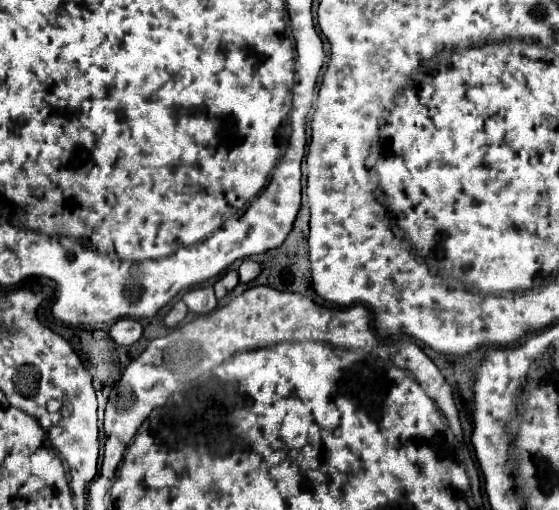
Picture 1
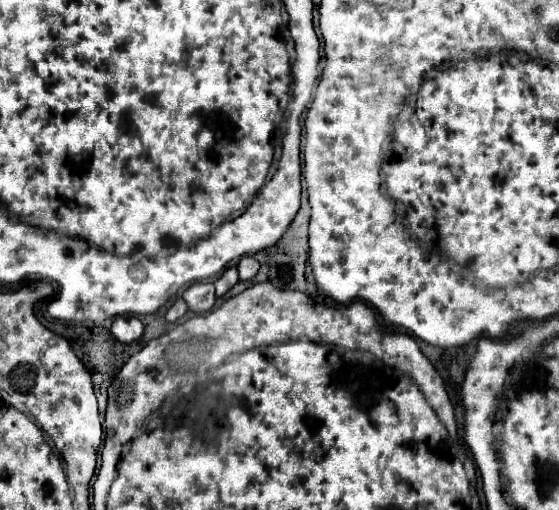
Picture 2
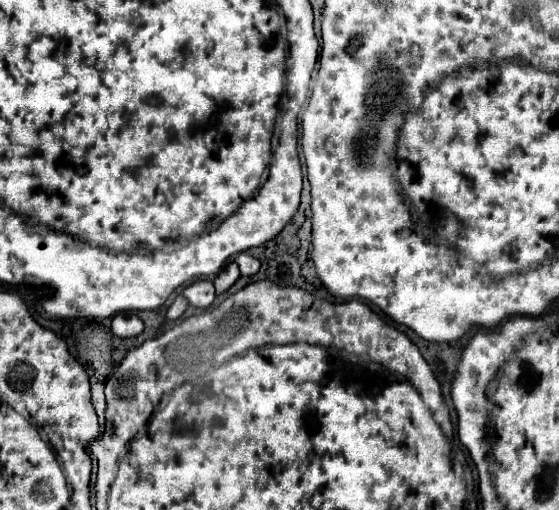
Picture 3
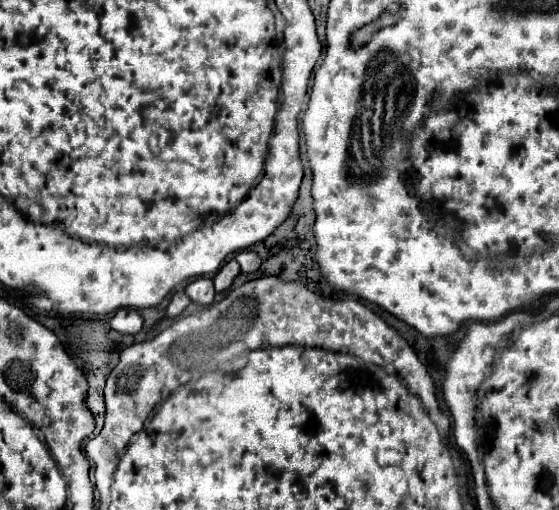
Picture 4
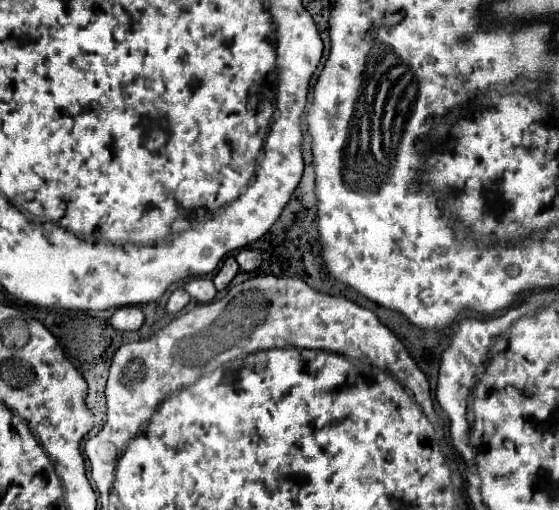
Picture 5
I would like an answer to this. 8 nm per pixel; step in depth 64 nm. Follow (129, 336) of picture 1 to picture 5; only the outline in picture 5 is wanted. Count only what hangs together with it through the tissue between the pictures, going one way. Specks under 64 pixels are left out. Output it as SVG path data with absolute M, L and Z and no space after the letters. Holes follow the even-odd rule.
M118 308L110 318L110 324L116 330L138 330L144 322L144 314L140 308Z

